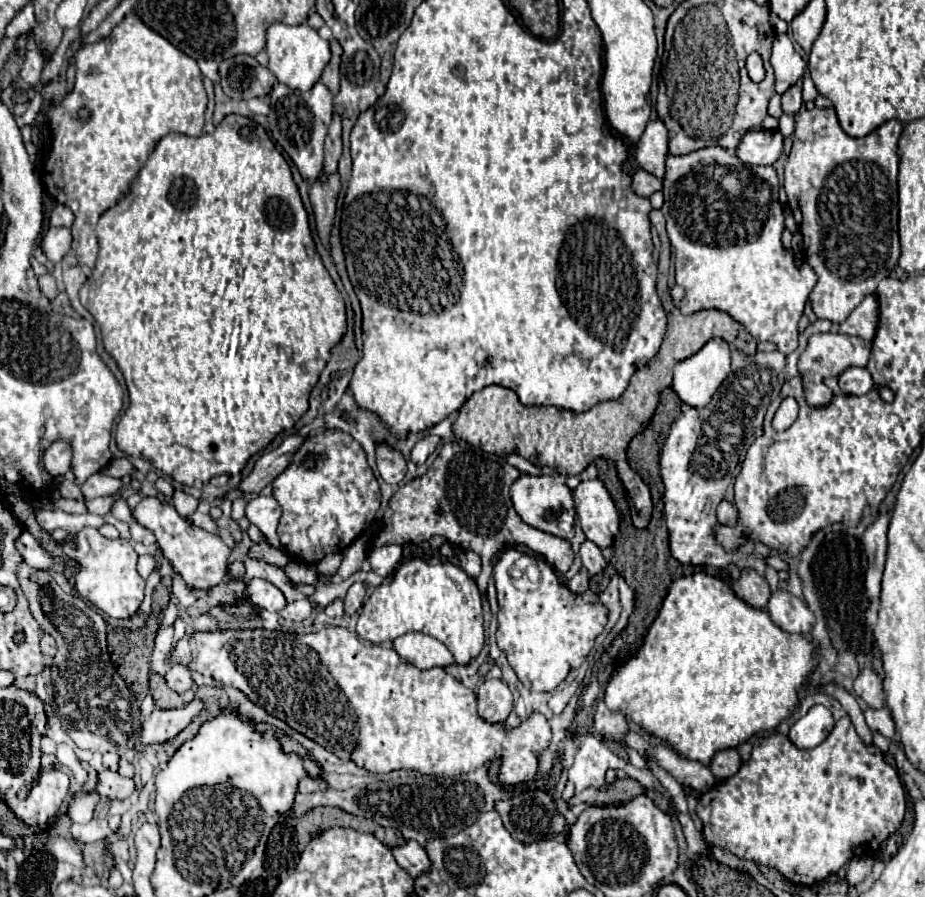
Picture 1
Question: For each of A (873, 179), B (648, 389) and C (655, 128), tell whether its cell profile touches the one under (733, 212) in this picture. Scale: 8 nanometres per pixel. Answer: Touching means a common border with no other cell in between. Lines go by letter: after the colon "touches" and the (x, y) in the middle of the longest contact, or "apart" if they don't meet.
A: touches (815, 275)
B: touches (721, 311)
C: touches (664, 167)

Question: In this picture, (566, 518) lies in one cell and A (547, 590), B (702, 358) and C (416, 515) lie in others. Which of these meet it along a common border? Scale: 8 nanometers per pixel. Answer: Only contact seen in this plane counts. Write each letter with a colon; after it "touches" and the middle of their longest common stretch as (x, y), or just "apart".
A: apart
B: apart
C: touches (528, 523)

